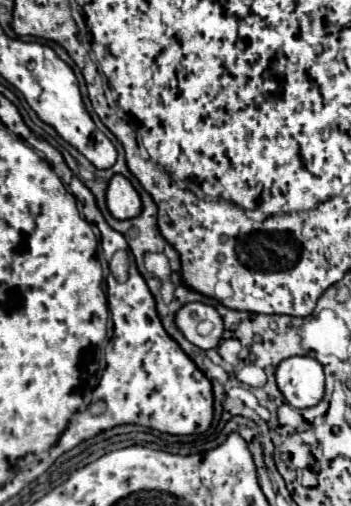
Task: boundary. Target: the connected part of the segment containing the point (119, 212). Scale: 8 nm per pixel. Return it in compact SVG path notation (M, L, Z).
M113 175L107 189L107 207L115 219L133 219L141 213L141 197L123 175Z

